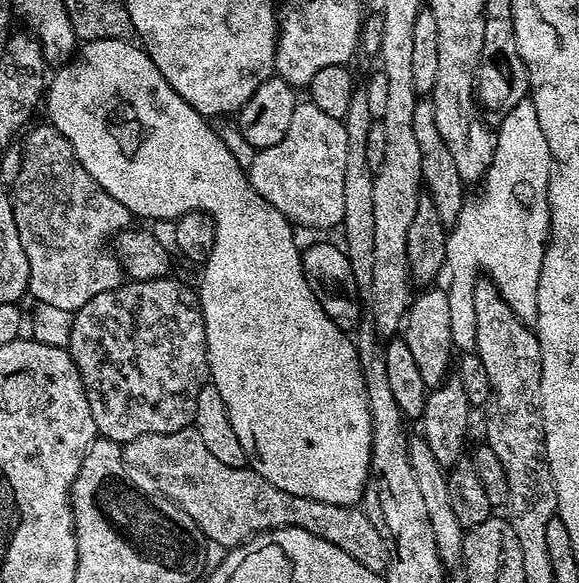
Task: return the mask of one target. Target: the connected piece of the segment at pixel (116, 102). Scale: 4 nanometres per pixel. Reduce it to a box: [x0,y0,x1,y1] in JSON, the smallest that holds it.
[45,39,373,506]

